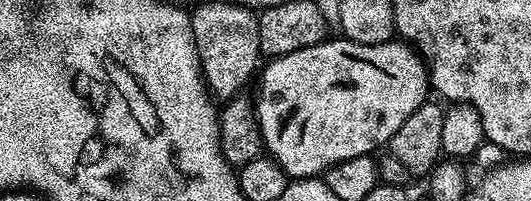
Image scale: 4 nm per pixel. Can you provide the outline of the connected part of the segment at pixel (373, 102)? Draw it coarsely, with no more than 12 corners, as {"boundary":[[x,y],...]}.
{"boundary":[[326,39],[260,70],[290,179],[376,154],[431,93],[401,39]]}

